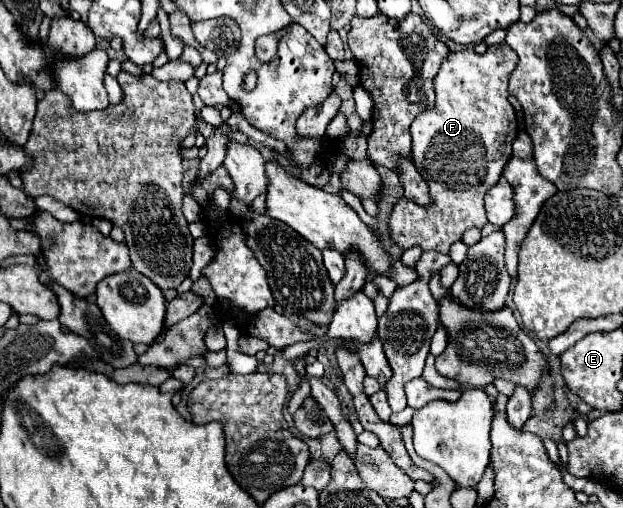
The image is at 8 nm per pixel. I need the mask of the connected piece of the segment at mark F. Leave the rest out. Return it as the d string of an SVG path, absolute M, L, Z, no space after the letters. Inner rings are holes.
M491 45L483 55L475 51L459 51L451 53L447 61L443 61L439 73L435 75L435 95L437 103L433 111L421 113L419 119L411 125L413 137L413 163L429 185L429 193L433 203L429 209L423 209L415 203L401 203L395 207L389 219L391 241L409 249L419 245L423 251L435 249L441 253L449 253L449 247L461 239L461 235L471 227L483 227L487 223L485 215L485 193L499 181L505 163L511 159L511 143L517 137L517 119L515 109L507 101L507 81L511 71L517 67L517 53L509 45Z

